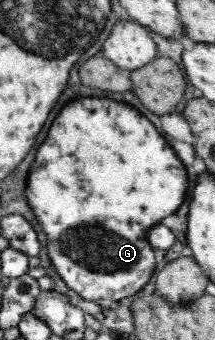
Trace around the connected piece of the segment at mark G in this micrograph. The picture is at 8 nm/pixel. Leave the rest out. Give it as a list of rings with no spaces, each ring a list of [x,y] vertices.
[[[81,96],[81,98],[67,102],[59,110],[59,114],[55,116],[55,120],[51,122],[51,126],[47,130],[45,142],[37,150],[35,160],[43,162],[43,164],[41,164],[41,168],[35,170],[35,174],[27,176],[27,188],[24,190],[25,201],[27,201],[27,205],[29,205],[29,209],[31,209],[41,231],[45,233],[45,247],[42,248],[42,251],[47,253],[47,260],[51,263],[51,267],[55,269],[55,272],[67,287],[85,300],[96,301],[101,298],[117,301],[125,298],[125,296],[132,298],[149,282],[149,278],[153,277],[153,270],[156,268],[154,248],[151,248],[151,245],[147,242],[146,232],[169,214],[176,214],[183,204],[188,187],[187,171],[183,168],[184,165],[175,156],[174,150],[169,148],[167,140],[159,132],[161,131],[153,125],[151,120],[147,119],[139,110],[135,110],[135,107],[129,106],[128,103],[117,102],[117,100],[105,96],[103,98]]]

